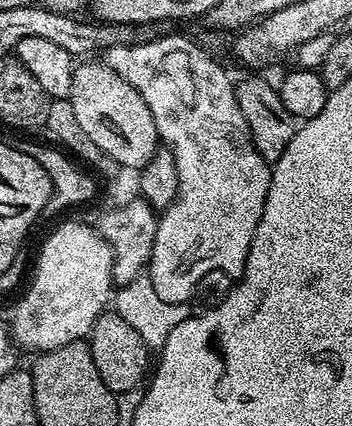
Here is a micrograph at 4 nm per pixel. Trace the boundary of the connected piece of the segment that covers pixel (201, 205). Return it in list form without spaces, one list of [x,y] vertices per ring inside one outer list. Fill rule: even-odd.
[[[157,36],[155,39],[147,40],[141,44],[110,46],[102,57],[105,65],[112,68],[118,75],[122,75],[122,79],[126,79],[126,83],[133,85],[138,91],[138,95],[142,95],[142,99],[146,99],[146,107],[150,107],[150,115],[154,115],[159,140],[171,149],[174,163],[178,167],[178,195],[169,203],[167,209],[159,214],[152,257],[146,268],[146,275],[154,283],[154,291],[158,291],[158,296],[161,299],[166,299],[166,303],[174,303],[175,305],[183,305],[191,298],[198,279],[202,279],[202,275],[206,275],[206,271],[226,271],[226,275],[230,275],[234,279],[243,278],[246,259],[254,239],[254,231],[258,227],[258,219],[262,219],[262,211],[266,207],[266,195],[270,191],[270,179],[272,178],[269,162],[264,161],[260,152],[254,147],[252,136],[246,127],[246,119],[242,119],[242,111],[238,108],[233,78],[228,78],[227,71],[214,58],[207,57],[202,50],[188,49],[191,45],[192,41],[188,37],[159,38]]]

